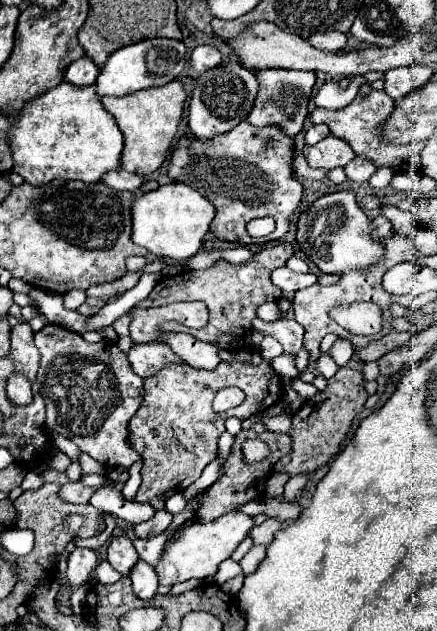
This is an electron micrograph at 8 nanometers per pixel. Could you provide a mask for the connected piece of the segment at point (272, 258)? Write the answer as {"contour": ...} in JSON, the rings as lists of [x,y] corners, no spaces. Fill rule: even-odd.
{"contour":[[[280,243],[274,247],[262,249],[250,261],[240,263],[240,265],[220,259],[216,265],[212,265],[210,269],[204,269],[204,271],[184,269],[184,271],[176,273],[174,277],[160,277],[160,281],[156,283],[156,287],[152,289],[148,299],[140,301],[136,307],[146,309],[146,307],[168,305],[174,301],[204,301],[208,307],[208,313],[210,313],[210,321],[204,329],[188,329],[178,322],[171,321],[160,325],[162,331],[190,333],[192,337],[196,337],[200,341],[214,341],[220,333],[238,333],[240,337],[244,337],[250,331],[252,319],[256,317],[256,307],[266,301],[278,301],[282,297],[282,291],[276,289],[276,285],[272,285],[270,273],[278,267],[284,267],[286,261],[292,257],[292,253],[294,253],[294,249],[290,243]]]}

